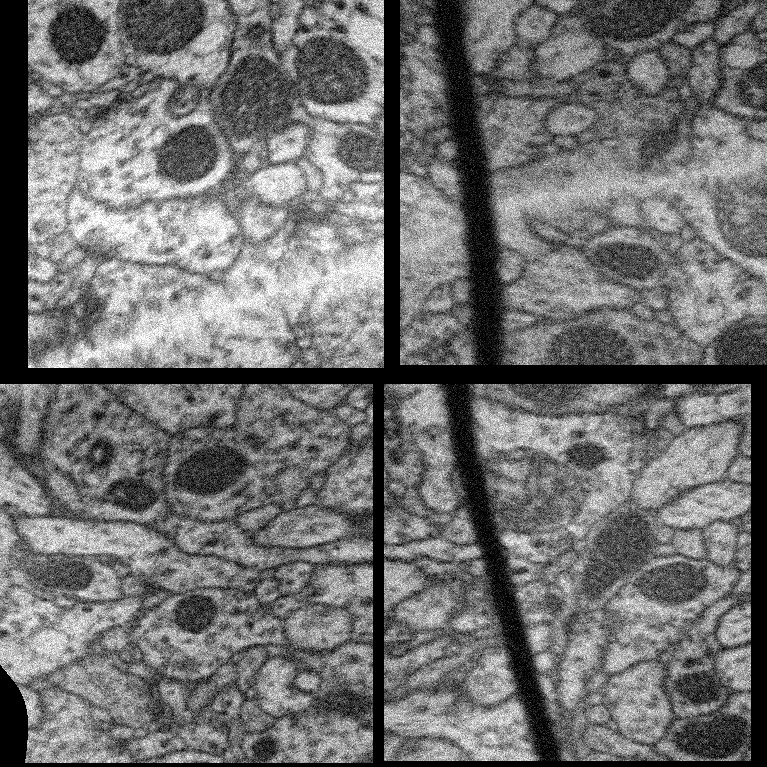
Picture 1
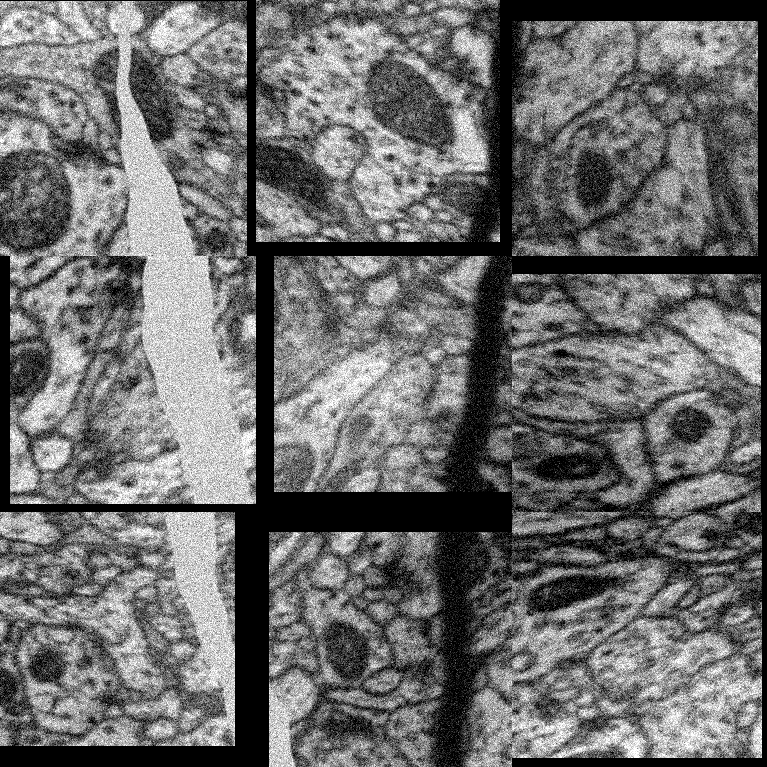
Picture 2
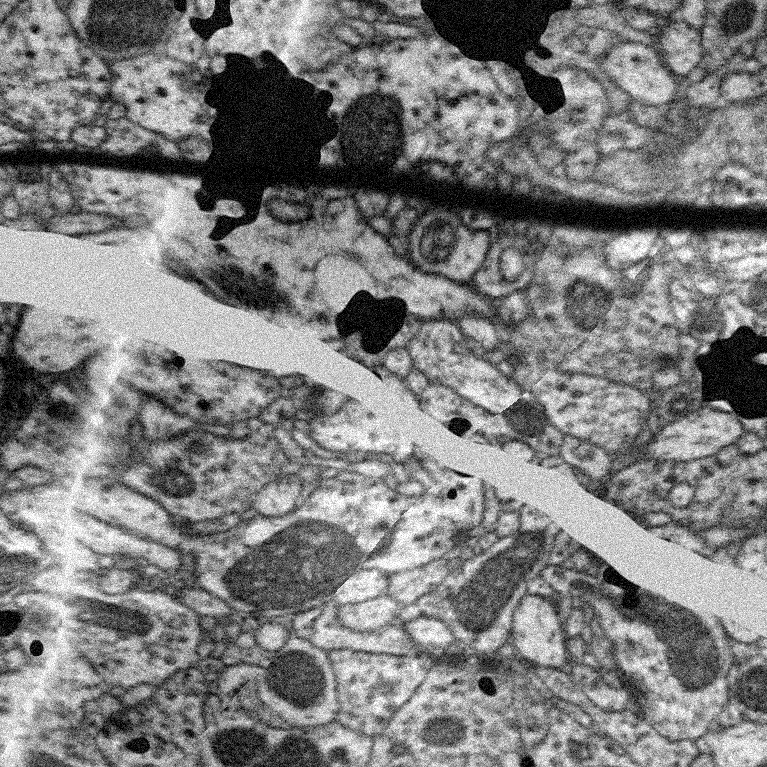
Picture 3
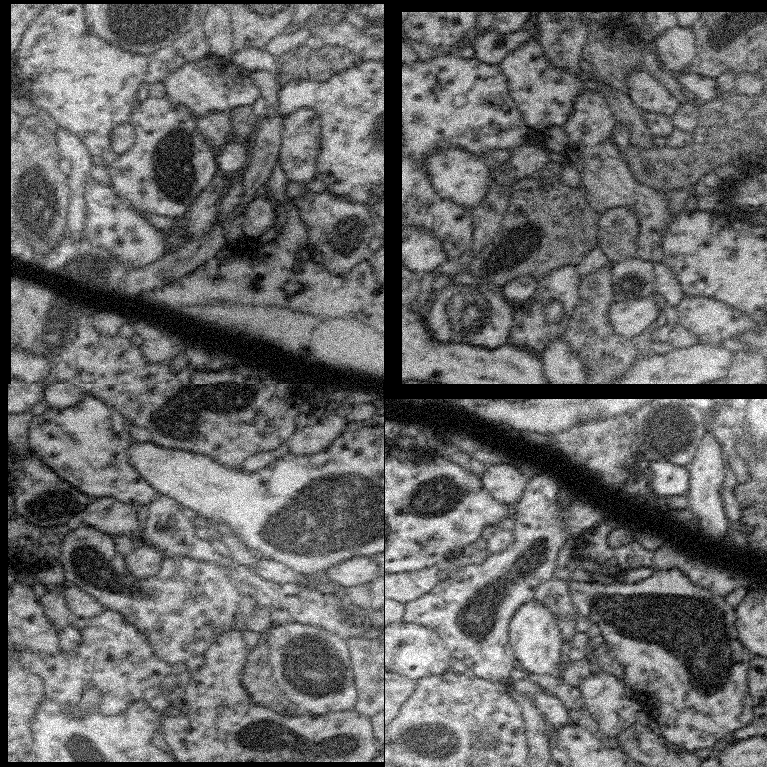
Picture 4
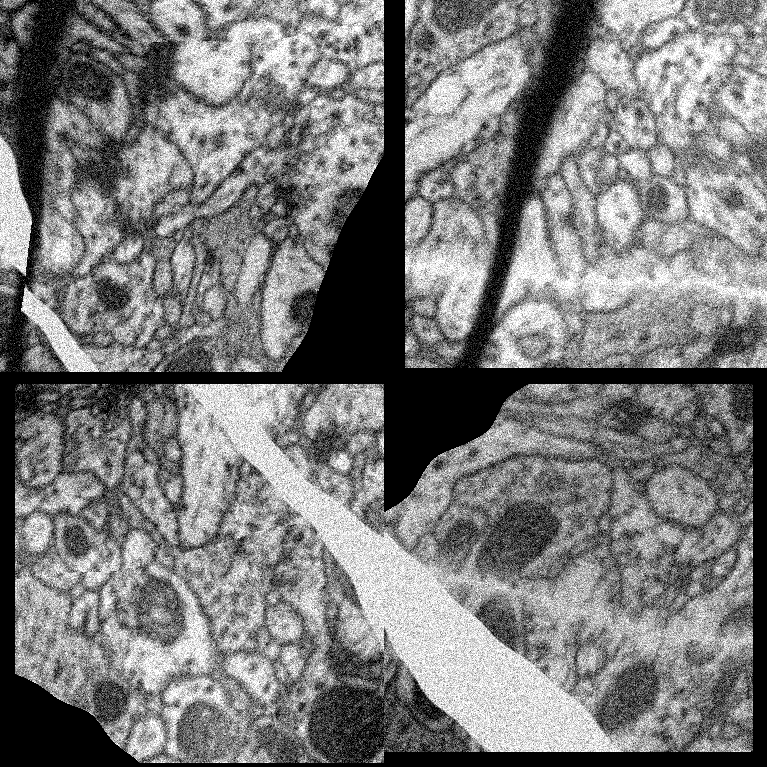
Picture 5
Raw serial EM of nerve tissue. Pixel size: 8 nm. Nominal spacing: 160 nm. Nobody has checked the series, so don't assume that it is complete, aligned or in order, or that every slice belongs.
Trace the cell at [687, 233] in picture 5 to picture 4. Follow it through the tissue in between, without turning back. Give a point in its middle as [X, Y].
[608, 357]

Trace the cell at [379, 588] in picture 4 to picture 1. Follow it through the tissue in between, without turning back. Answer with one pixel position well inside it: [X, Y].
[318, 629]

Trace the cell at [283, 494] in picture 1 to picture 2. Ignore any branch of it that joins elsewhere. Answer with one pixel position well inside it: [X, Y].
[540, 468]

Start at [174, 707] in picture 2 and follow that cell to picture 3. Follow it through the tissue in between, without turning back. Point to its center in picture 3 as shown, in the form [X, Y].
[589, 681]

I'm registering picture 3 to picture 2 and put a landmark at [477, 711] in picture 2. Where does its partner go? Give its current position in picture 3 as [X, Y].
[200, 698]

